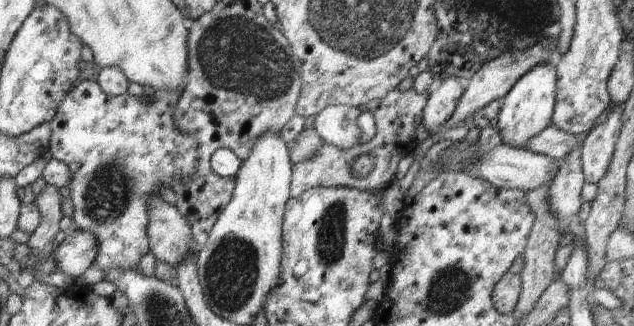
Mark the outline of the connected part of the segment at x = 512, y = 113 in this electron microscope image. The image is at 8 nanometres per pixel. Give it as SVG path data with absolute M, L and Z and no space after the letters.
M556 62L539 64L522 75L511 91L501 99L501 109L495 129L498 130L503 144L514 148L525 148L531 138L551 125L556 102L556 81Z

